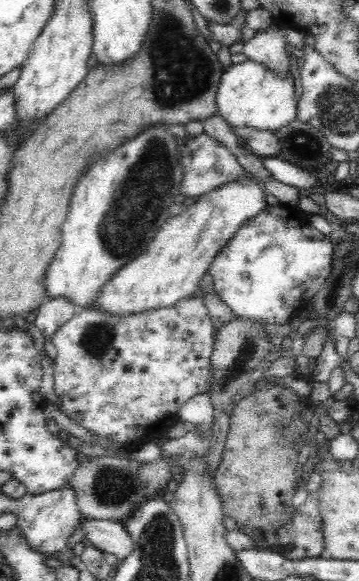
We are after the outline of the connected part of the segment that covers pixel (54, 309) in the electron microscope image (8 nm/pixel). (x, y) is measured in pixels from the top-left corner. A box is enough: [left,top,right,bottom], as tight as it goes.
[31,297,80,336]

